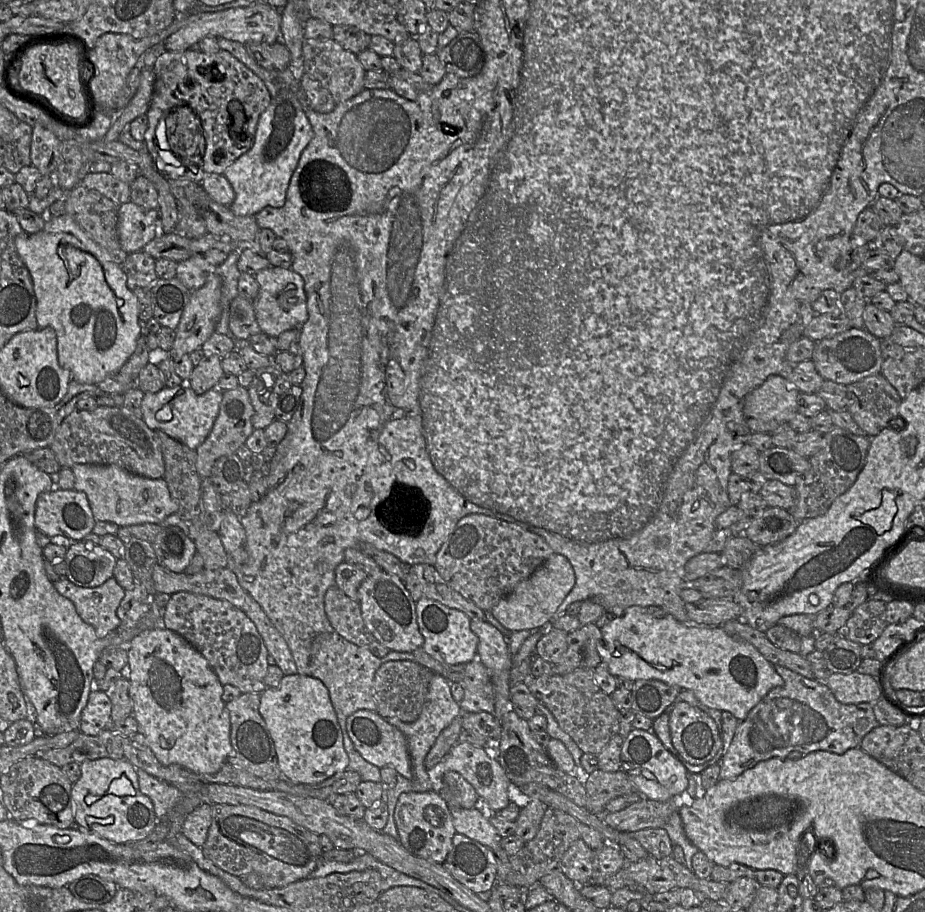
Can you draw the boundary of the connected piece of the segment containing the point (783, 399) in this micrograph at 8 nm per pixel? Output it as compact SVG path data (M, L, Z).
M769 377L745 400L744 415L753 433L773 433L798 412L800 391L787 378Z

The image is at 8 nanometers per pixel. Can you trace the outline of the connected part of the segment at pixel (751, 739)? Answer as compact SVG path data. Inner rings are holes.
M774 665L774 668L784 683L770 690L747 717L739 722L727 753L718 763L720 765L719 780L733 779L761 761L772 758L786 759L793 751L803 755L816 751L843 754L849 749L860 747L864 736L880 725L874 715L873 703L842 704L822 680L806 678L779 665Z

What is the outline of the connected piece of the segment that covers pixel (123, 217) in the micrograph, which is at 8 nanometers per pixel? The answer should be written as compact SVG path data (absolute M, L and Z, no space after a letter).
M132 201L118 206L118 239L129 254L142 251L159 233L159 210L146 210Z

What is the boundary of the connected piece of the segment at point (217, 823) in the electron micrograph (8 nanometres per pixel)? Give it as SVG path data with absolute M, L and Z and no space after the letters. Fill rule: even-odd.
M214 804L211 818L208 836L202 846L205 858L236 877L257 874L265 889L281 888L308 878L322 857L320 836L287 817L253 806Z

